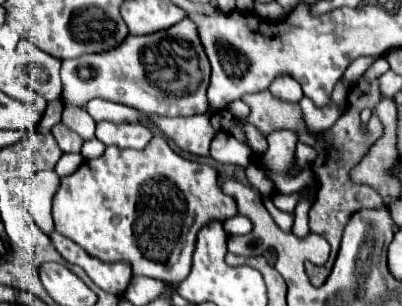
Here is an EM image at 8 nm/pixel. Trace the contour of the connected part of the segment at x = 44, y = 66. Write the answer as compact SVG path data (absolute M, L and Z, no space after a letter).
M38 51L36 59L28 63L28 87L42 95L46 101L60 99L62 83L60 83L60 59L54 59L42 51Z

